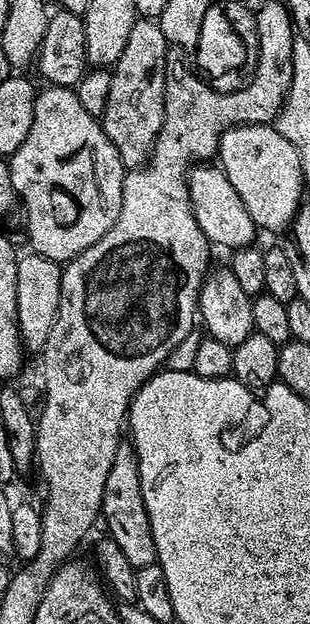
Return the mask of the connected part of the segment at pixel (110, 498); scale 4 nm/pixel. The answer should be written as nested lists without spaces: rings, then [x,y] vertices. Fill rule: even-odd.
[[[130,443],[116,444],[113,463],[105,478],[105,495],[101,512],[108,523],[106,536],[115,540],[117,547],[125,554],[125,559],[133,568],[156,564],[153,527],[149,527],[149,511],[145,511],[145,499],[141,495],[141,475],[135,448]],[[124,444],[124,445],[123,445]]]

